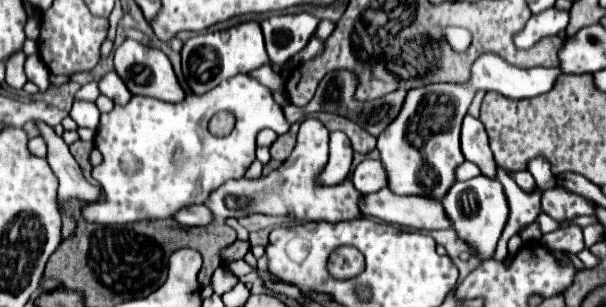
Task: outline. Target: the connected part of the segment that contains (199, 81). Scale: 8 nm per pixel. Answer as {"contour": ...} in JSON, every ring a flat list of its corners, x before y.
{"contour":[[245,22,223,32,197,34,183,44,181,56,183,56,183,76,193,94,205,94,211,88,219,86,223,80,237,74,249,74,269,62,261,36,261,26,257,22]]}

